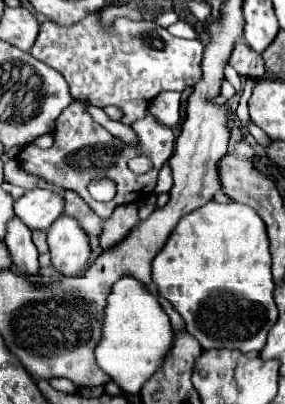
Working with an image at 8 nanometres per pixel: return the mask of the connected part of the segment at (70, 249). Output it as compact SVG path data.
M60 215L48 229L50 257L56 271L62 275L78 275L90 257L88 235L78 221L68 215Z

